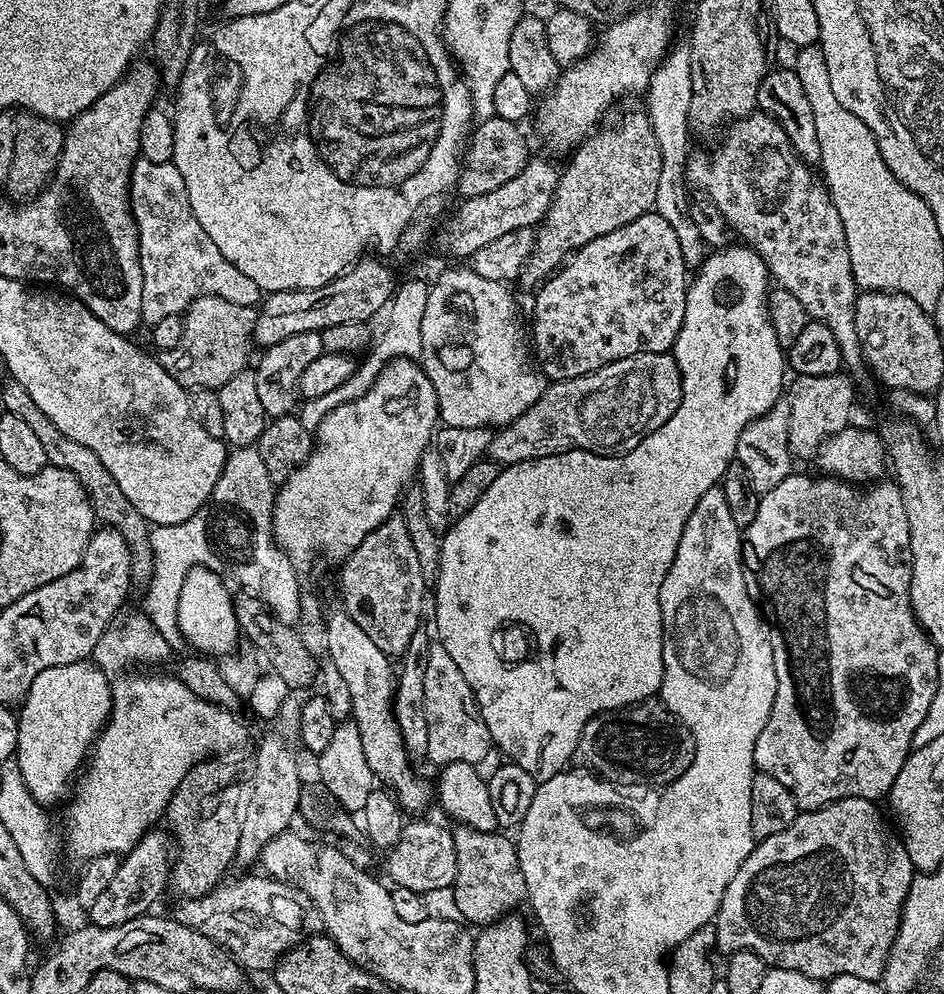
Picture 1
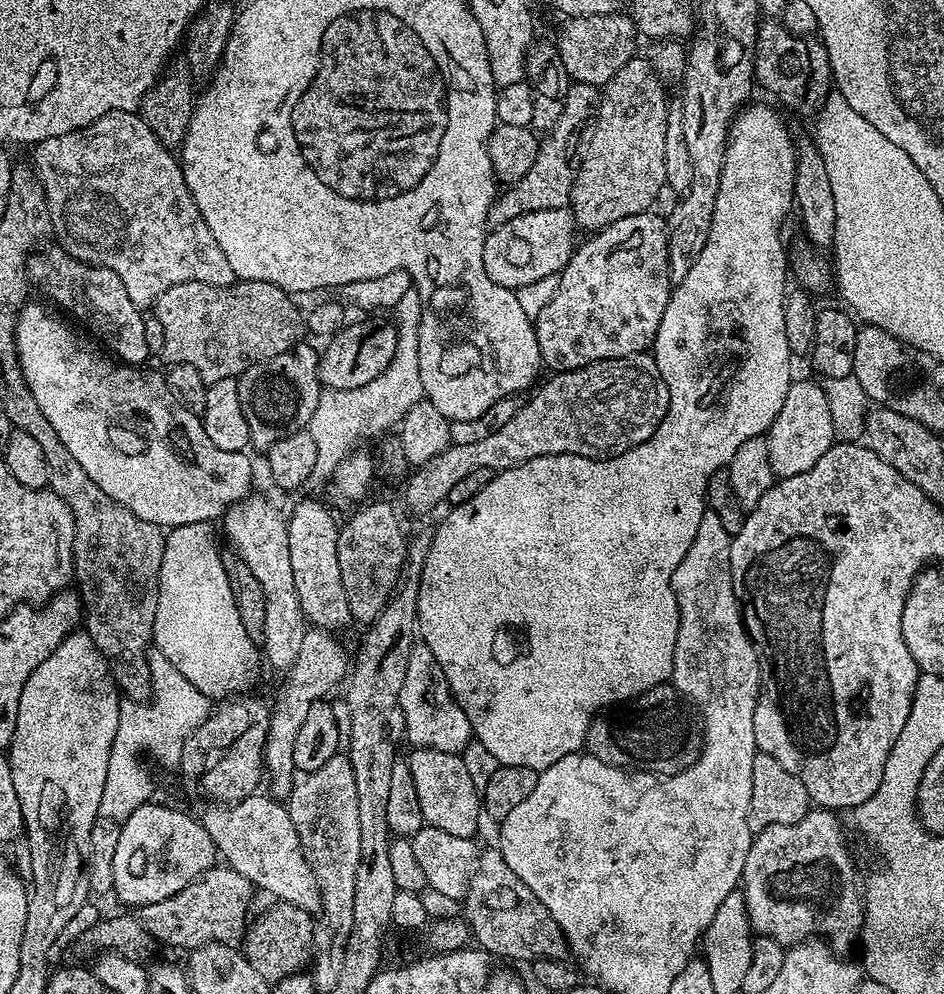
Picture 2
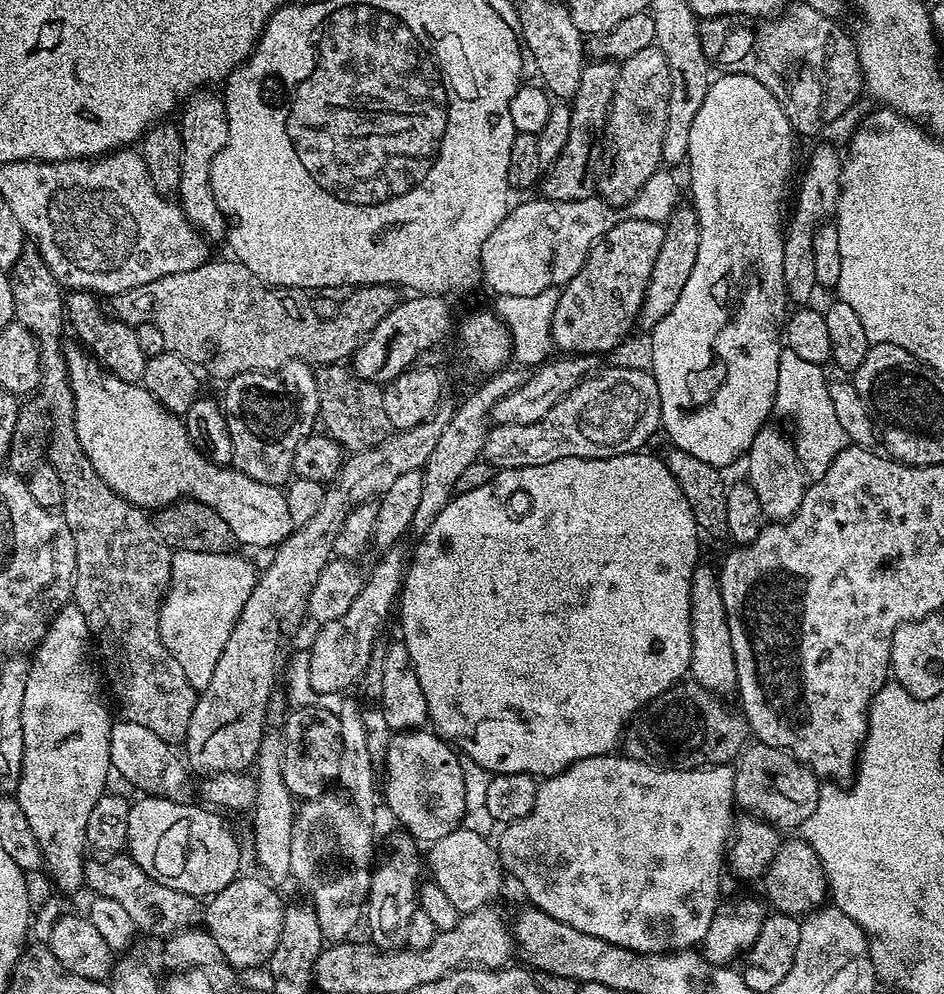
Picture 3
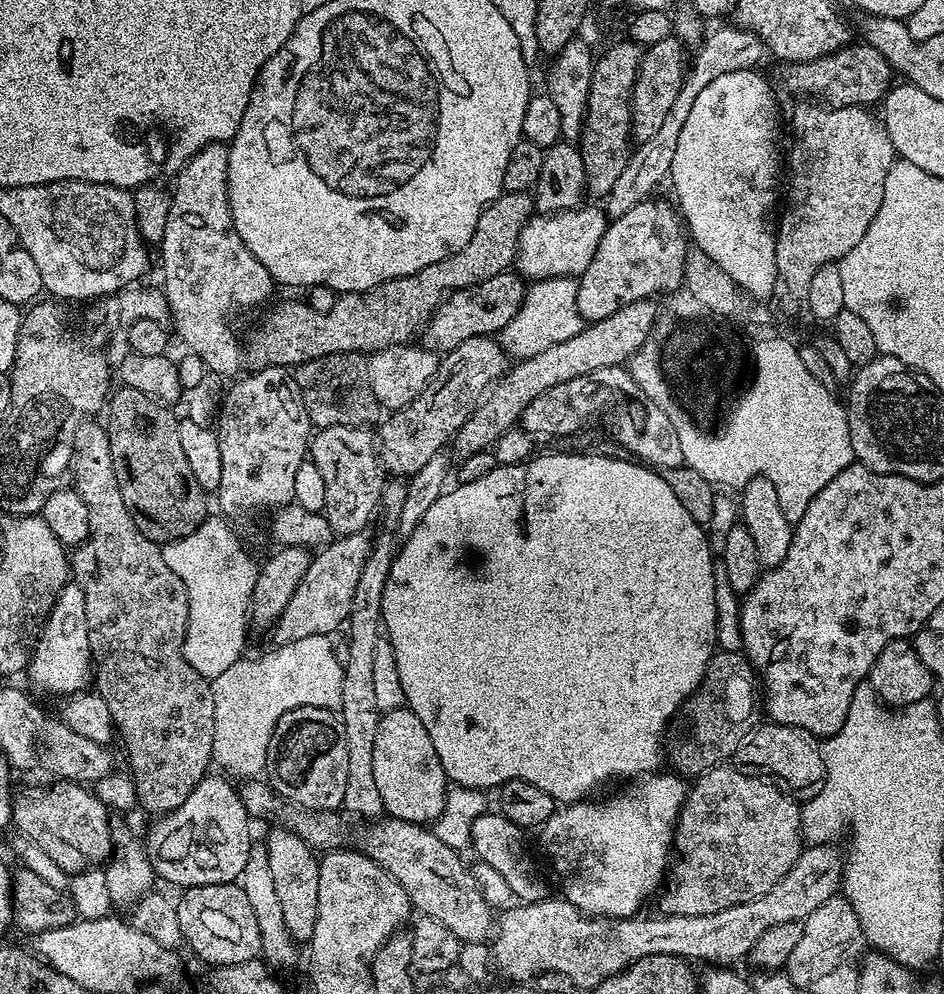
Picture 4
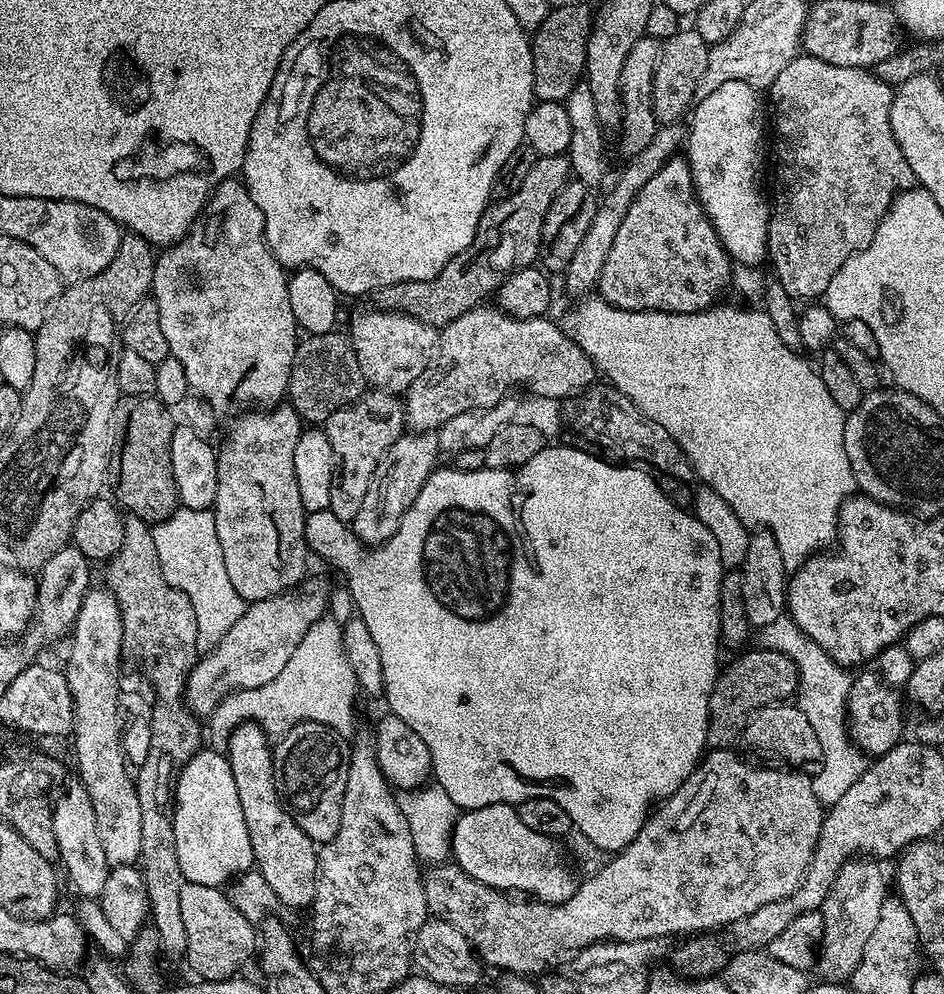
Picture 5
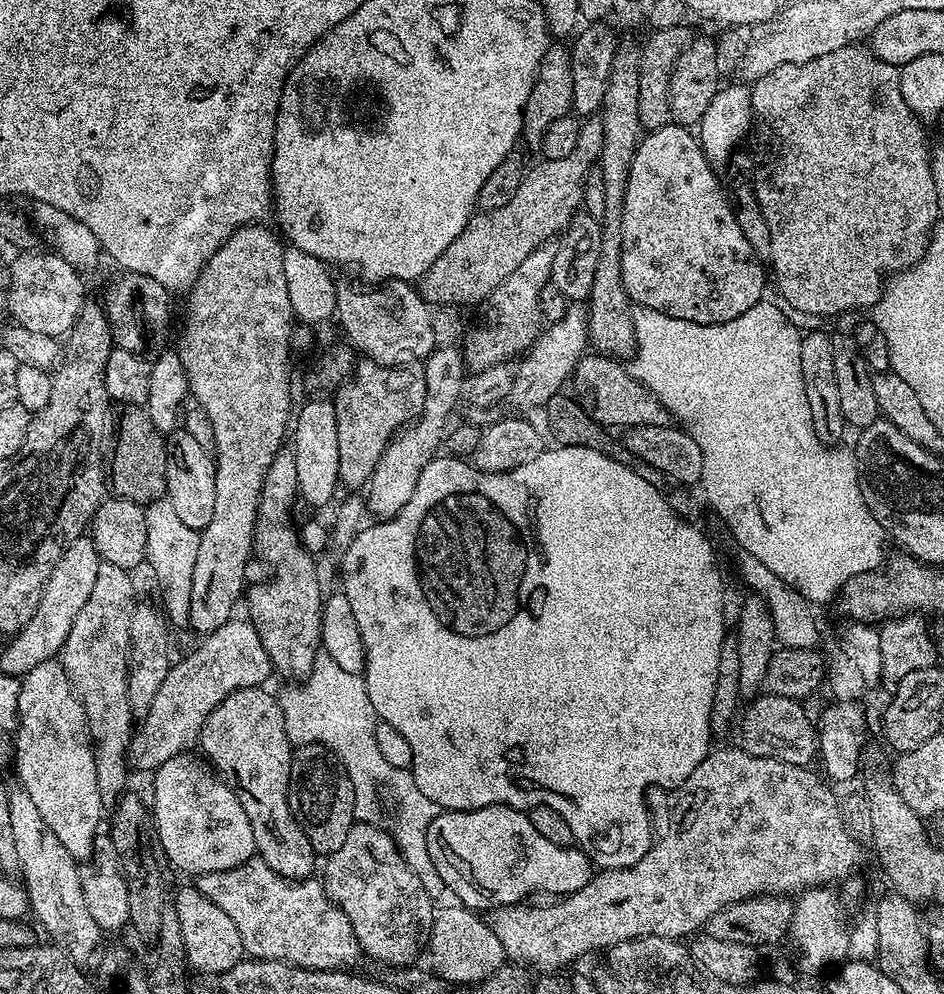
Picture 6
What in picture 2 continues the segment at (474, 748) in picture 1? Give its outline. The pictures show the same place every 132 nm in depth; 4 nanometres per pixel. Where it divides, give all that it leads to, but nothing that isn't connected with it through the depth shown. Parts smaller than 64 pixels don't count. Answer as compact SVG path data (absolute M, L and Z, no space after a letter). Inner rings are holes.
M416 642L410 650L410 658L403 679L400 704L405 716L404 736L412 748L429 748L460 754L474 740L470 718L462 710L442 674L442 666L430 654L430 646Z

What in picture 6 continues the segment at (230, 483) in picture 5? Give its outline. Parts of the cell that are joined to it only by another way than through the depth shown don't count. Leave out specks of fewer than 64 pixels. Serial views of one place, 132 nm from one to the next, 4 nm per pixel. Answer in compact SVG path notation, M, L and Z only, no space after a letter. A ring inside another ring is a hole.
M281 450L274 458L260 495L254 548L259 559L271 569L272 581L253 584L247 589L247 615L260 633L262 646L266 646L275 675L285 676L288 682L299 682L311 674L314 662L322 652L320 611L325 597L319 592L313 553L305 548L299 531L295 527L292 529L292 503L298 500L298 466L291 451Z

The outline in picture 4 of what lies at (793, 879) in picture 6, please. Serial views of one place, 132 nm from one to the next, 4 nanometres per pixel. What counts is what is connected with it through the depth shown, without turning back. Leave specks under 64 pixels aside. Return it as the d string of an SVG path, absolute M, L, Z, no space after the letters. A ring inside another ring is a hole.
M721 766L711 768L709 772L702 776L695 777L696 784L687 789L684 805L680 811L679 818L676 819L676 835L674 837L674 863L670 868L670 875L666 880L666 887L659 893L659 911L666 916L705 916L726 910L730 906L745 904L751 900L757 900L759 896L764 896L775 886L781 878L798 862L802 851L802 837L800 835L800 810L801 805L793 800L783 788L764 778L757 778L755 775L740 772L734 766ZM391 818L365 824L368 825L356 832L355 847L396 879L420 916L429 916L434 922L446 926L450 934L465 944L479 944L489 939L494 928L494 909L487 904L459 851L442 842L431 827L423 824Z

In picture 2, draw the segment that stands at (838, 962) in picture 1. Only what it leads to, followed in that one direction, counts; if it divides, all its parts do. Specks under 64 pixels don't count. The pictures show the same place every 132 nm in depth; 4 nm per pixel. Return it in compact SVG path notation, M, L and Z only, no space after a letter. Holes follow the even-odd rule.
M810 810L798 822L790 826L766 826L761 832L755 833L750 854L746 854L746 866L742 877L742 891L748 917L753 929L761 936L769 936L778 941L779 944L791 946L800 943L801 940L809 938L819 938L827 942L832 951L837 954L847 953L847 948L857 943L858 937L864 926L864 902L862 899L862 888L856 884L856 864L852 861L852 856L848 853L848 844L844 841L844 832L840 829L840 820L835 811L832 810Z

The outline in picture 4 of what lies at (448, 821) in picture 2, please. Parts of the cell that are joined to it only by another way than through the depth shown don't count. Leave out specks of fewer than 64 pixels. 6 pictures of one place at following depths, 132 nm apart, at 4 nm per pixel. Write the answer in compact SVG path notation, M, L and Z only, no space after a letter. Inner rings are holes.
M407 706L395 708L383 713L378 722L378 734L374 734L374 786L378 786L378 794L382 794L384 812L391 819L405 820L411 824L431 825L449 803L450 781L442 770L442 762L438 758L438 750L434 750L434 742L430 742L430 734L426 726L411 712Z

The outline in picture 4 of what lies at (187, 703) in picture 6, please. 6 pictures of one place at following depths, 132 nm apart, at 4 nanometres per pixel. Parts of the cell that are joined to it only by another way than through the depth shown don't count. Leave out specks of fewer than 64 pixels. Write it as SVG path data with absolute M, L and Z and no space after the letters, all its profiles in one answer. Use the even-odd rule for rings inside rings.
M362 531L349 536L336 536L331 544L323 545L312 556L302 582L298 582L298 590L294 590L294 598L286 602L286 610L282 610L280 619L274 625L277 645L298 642L298 638L335 633L335 628L347 621L354 606L354 590L358 590L362 566L366 566L372 556L374 540L368 535L367 531Z

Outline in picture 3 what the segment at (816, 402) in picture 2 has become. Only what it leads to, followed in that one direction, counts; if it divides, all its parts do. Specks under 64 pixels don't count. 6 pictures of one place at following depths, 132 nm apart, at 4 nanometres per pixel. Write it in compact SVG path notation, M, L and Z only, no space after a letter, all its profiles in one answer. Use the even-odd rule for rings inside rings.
M773 426L761 428L754 442L748 447L747 483L751 484L754 494L758 494L758 502L762 506L762 514L772 522L783 522L795 514L798 506L802 506L806 477L799 460L793 441L788 440Z

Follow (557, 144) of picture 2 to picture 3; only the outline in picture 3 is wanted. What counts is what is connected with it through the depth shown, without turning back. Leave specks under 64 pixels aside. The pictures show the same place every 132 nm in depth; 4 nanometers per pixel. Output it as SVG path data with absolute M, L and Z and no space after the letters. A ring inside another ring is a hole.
M589 59L582 70L582 78L578 78L578 90L570 101L572 117L570 118L570 138L566 138L566 146L562 146L562 154L553 164L547 165L538 184L538 192L543 199L558 202L574 202L590 199L594 196L594 148L592 143L601 139L604 123L608 120L608 111L614 98L614 90L618 86L620 64L614 60Z

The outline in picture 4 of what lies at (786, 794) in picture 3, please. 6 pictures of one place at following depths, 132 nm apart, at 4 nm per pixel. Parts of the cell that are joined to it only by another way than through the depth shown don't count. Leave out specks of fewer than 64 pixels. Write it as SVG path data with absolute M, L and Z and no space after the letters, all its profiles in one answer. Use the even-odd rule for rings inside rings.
M757 723L738 746L734 767L740 772L755 774L760 778L771 778L797 802L812 800L824 785L824 753L821 741L811 732L796 726Z

